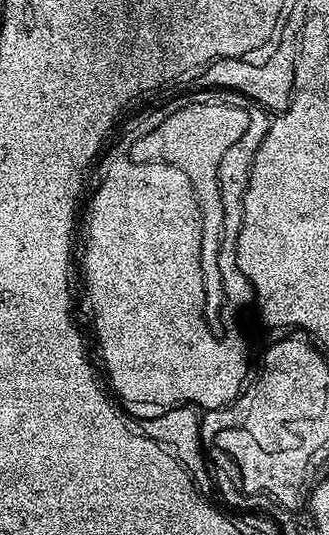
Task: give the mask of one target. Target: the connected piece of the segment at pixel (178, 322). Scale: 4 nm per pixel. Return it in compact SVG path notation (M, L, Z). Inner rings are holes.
M119 161L119 165L105 165L102 170L103 178L99 181L99 186L95 189L95 194L91 197L91 206L87 209L87 238L83 241L83 281L87 284L87 297L91 300L91 307L89 307L89 313L92 317L98 318L99 333L103 338L103 351L104 357L107 357L107 364L111 365L111 375L115 377L115 386L119 385L119 390L115 395L120 399L122 397L131 397L130 406L139 407L140 405L163 405L159 407L175 407L182 405L185 407L195 407L197 402L203 401L200 406L200 410L206 411L208 409L222 409L219 401L224 401L226 405L231 404L227 397L230 397L233 401L235 398L231 395L234 393L237 397L238 393L235 392L235 385L245 385L248 380L248 368L238 363L227 361L228 358L225 355L225 351L222 350L222 346L219 346L218 342L213 341L207 330L203 328L203 316L202 316L202 285L200 285L199 278L199 213L195 213L195 201L191 201L191 189L187 189L187 177L183 177L183 173L175 173L175 169L163 169L163 165L127 165L127 161Z

